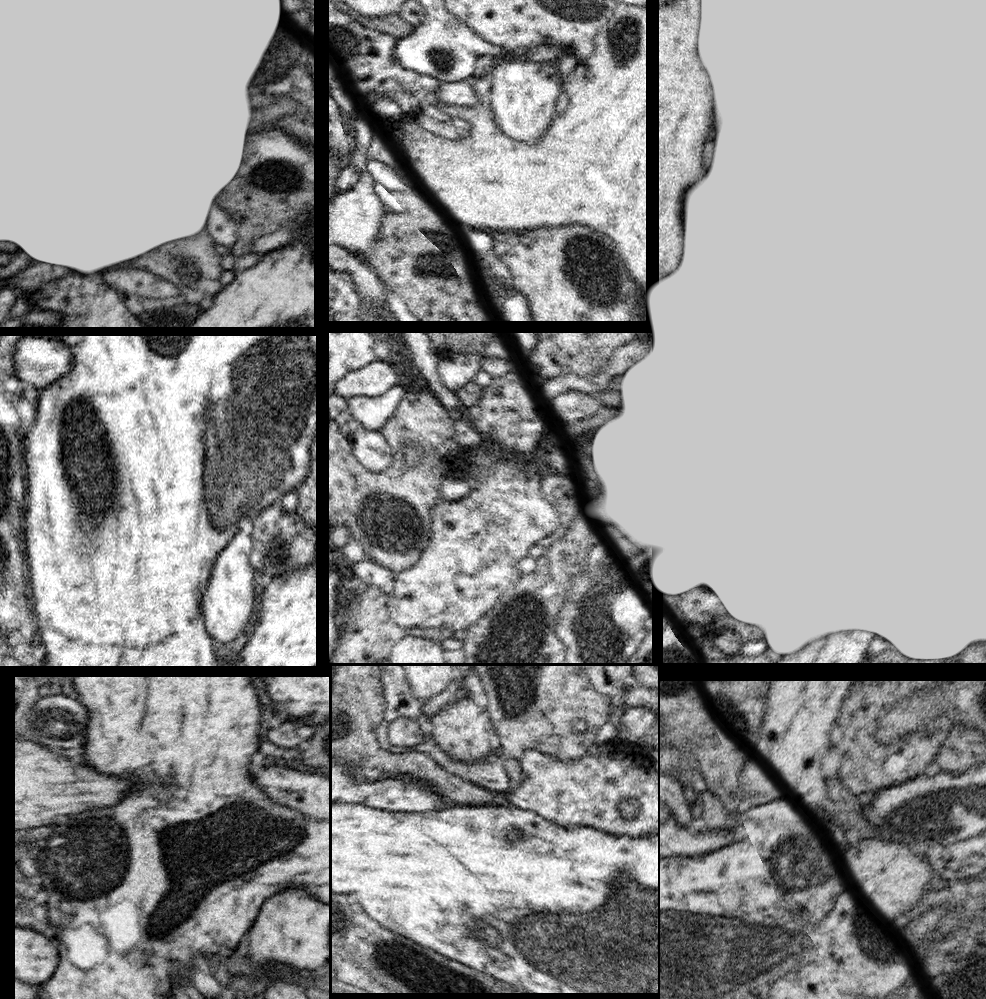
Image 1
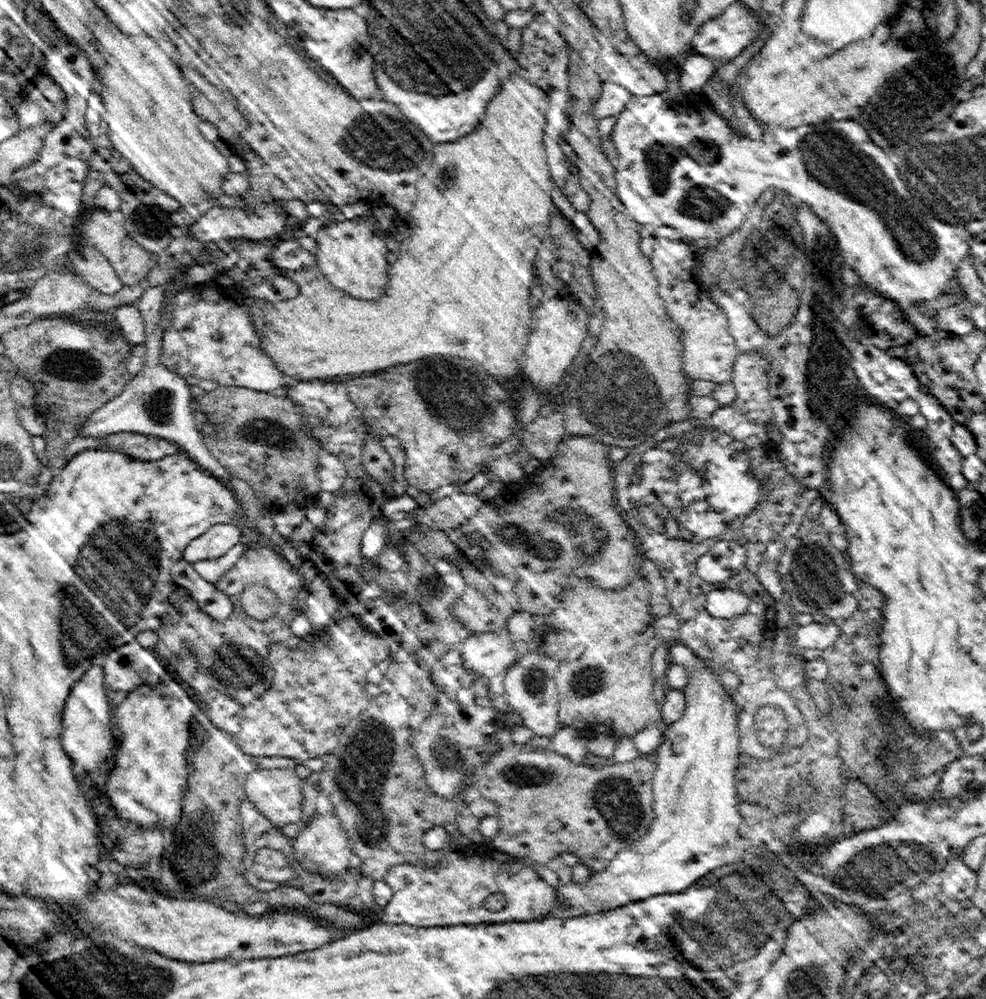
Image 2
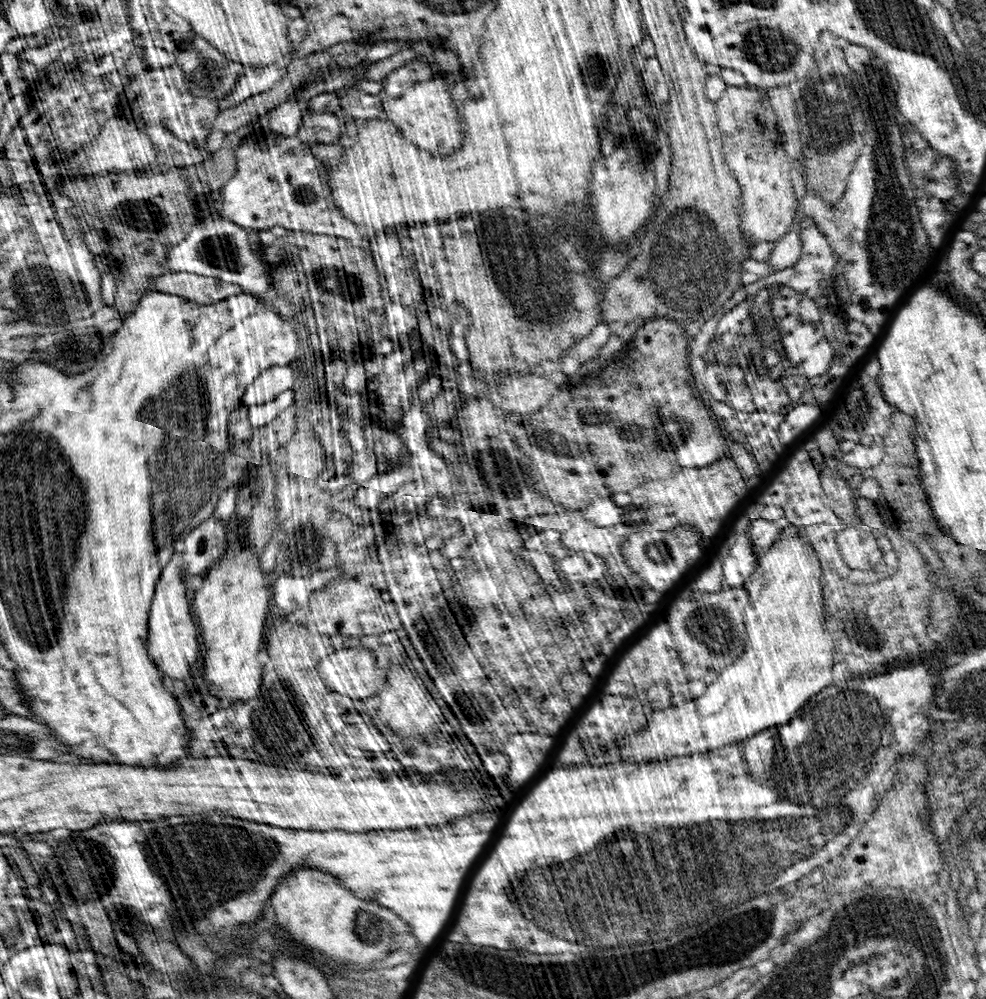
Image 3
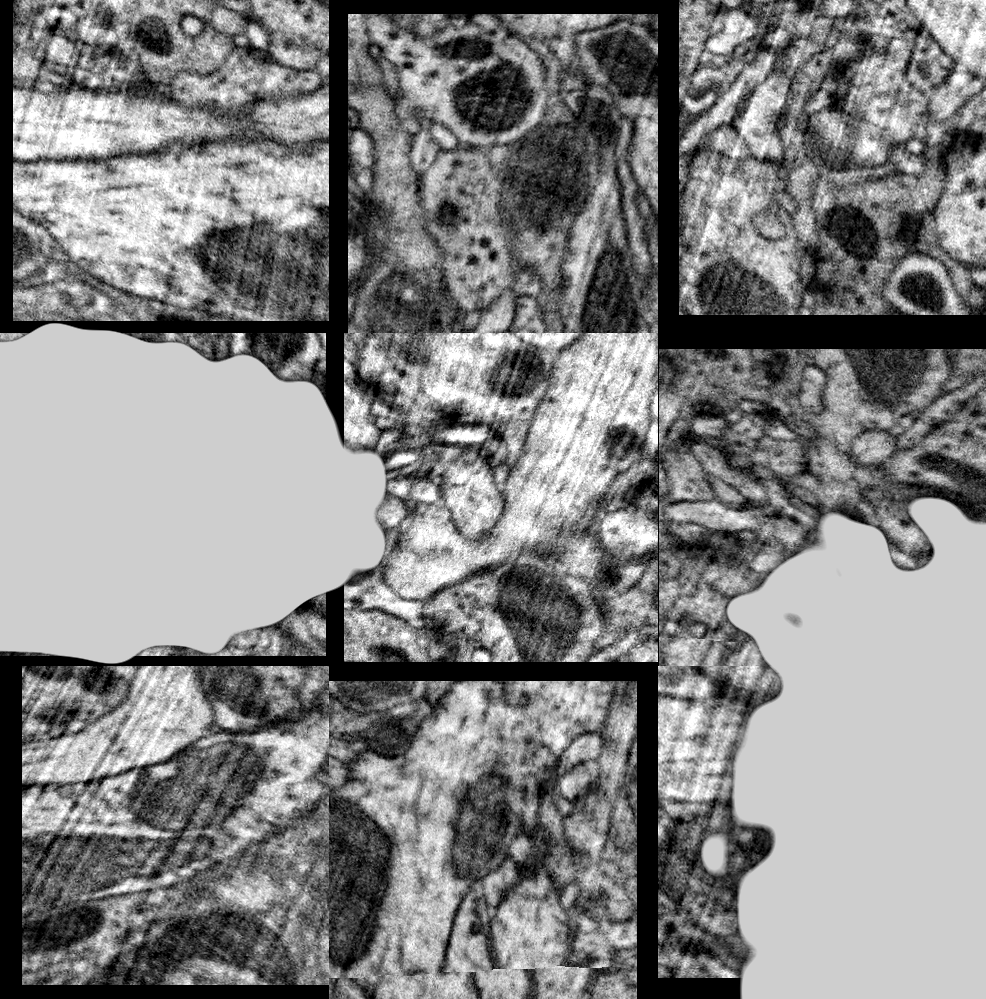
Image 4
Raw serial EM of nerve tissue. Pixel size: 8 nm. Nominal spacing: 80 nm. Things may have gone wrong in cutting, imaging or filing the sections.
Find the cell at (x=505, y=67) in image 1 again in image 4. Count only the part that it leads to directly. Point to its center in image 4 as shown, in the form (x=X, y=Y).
(x=467, y=485)

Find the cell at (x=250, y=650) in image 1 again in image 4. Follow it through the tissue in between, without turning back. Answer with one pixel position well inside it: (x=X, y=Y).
(x=530, y=934)

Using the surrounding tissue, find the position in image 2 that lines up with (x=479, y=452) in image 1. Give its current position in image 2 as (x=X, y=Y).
(x=317, y=588)

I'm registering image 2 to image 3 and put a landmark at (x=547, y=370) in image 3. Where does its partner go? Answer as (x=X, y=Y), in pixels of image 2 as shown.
(x=474, y=488)

